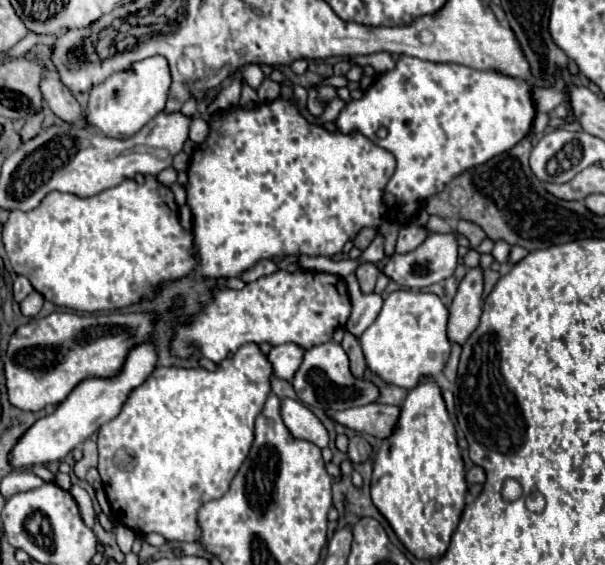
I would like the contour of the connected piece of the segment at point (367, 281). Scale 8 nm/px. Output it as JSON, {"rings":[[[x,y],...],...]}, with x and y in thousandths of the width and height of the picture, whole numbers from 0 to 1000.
{"rings":[[[605,464],[605,467],[595,467],[595,471],[588,474],[588,488],[592,488],[595,510],[598,510],[602,520],[608,520],[608,517],[618,513],[618,503],[621,503],[625,485],[628,485],[628,478],[625,478],[621,467],[608,467],[608,464]]]}

